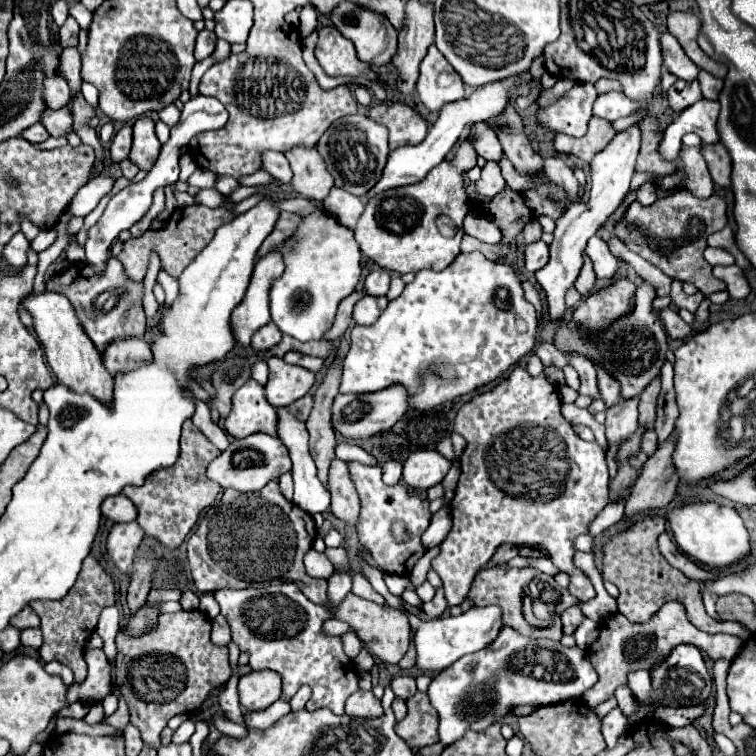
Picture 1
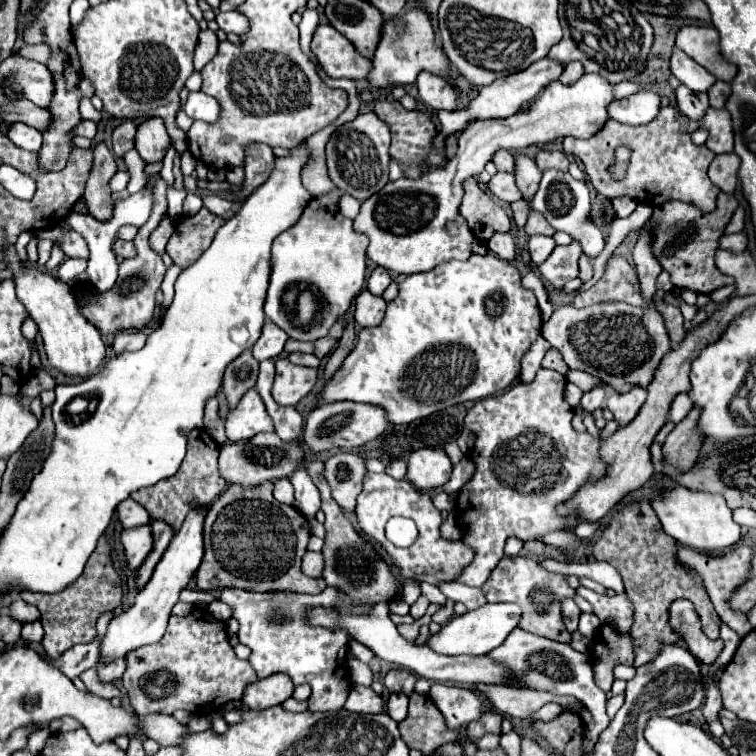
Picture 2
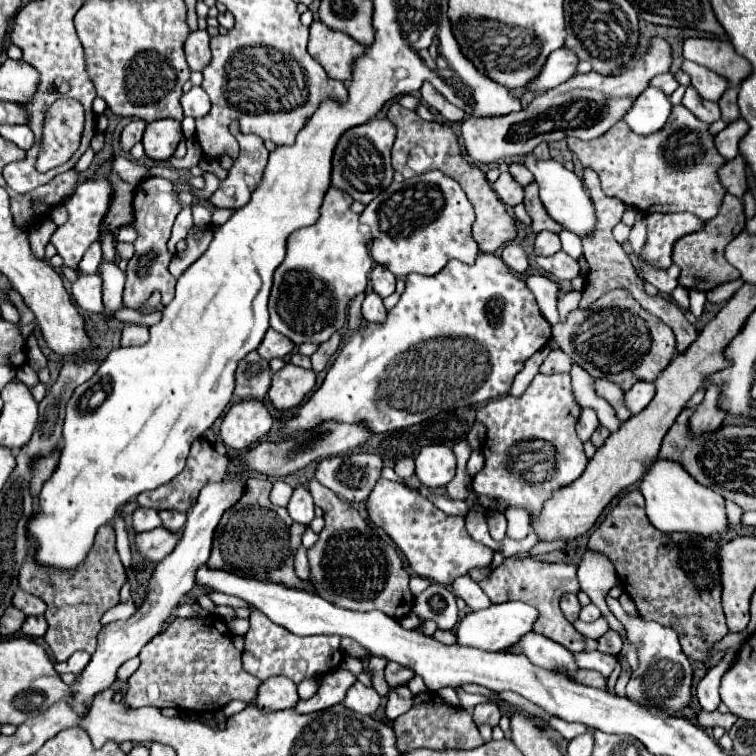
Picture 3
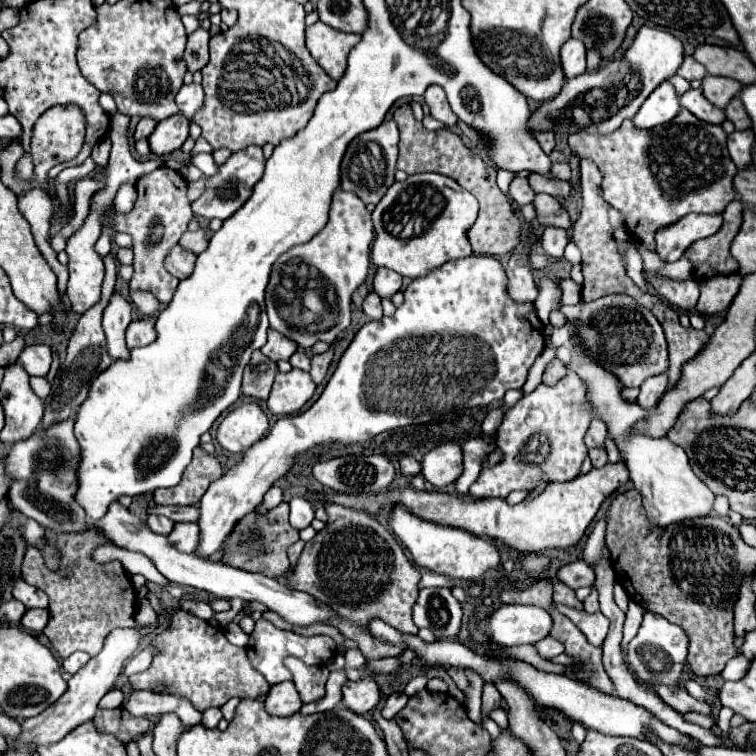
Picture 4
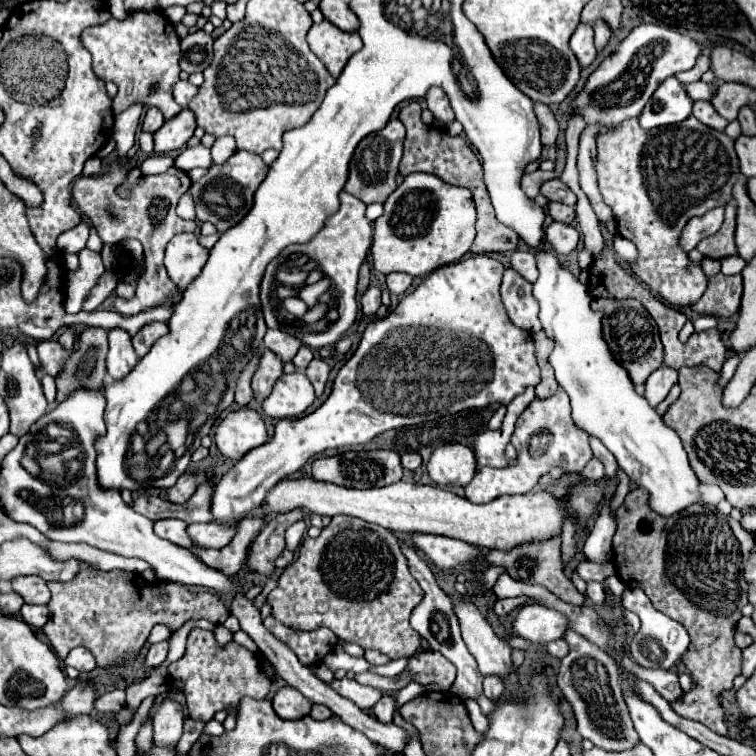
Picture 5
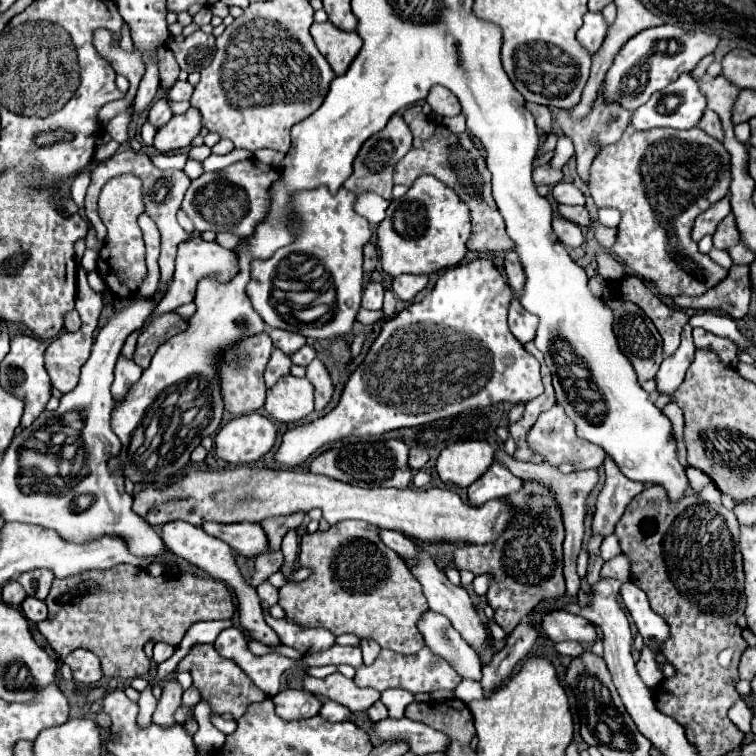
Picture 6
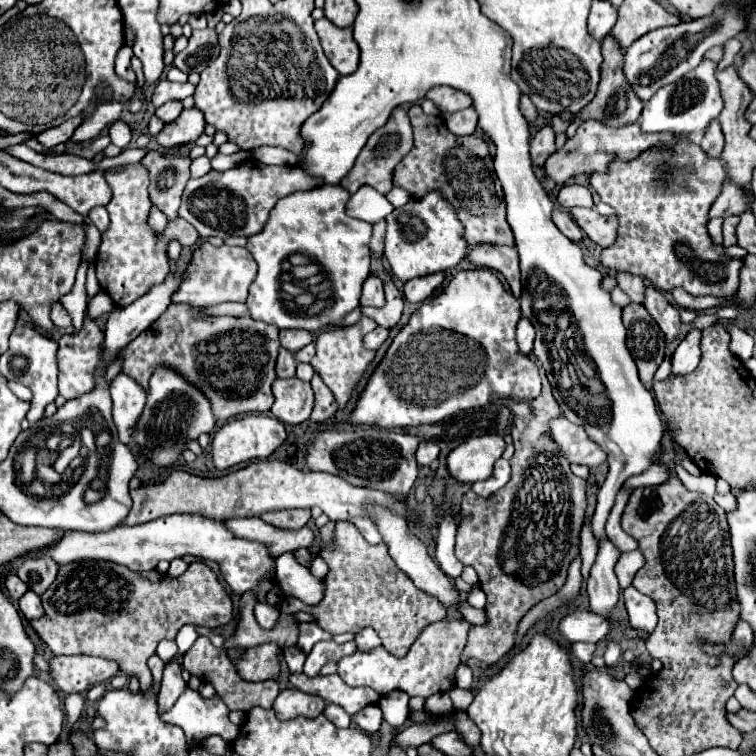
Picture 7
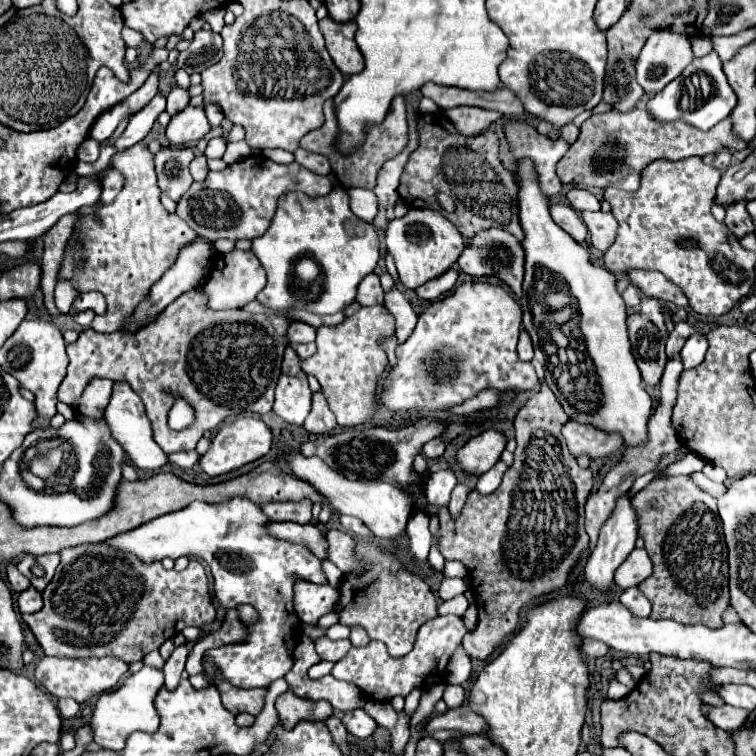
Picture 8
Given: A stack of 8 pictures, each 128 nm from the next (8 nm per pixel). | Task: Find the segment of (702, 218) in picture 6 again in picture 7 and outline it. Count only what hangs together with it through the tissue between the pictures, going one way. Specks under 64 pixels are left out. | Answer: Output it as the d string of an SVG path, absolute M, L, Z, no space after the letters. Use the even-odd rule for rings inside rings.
M724 182L722 194L716 198L716 202L712 204L708 218L726 218L726 216L734 216L734 214L742 214L744 210L748 210L748 202L752 202L752 196L748 194L748 198L744 198L744 194L740 194L740 190L736 190L736 186L732 186L732 182Z

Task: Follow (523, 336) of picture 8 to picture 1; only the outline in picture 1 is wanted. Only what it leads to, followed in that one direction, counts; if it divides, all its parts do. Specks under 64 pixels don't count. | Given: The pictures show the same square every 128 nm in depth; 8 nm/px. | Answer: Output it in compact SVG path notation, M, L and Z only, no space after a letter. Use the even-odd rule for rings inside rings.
M470 210L464 216L464 232L488 244L500 242L500 230L488 218L482 218L476 210Z

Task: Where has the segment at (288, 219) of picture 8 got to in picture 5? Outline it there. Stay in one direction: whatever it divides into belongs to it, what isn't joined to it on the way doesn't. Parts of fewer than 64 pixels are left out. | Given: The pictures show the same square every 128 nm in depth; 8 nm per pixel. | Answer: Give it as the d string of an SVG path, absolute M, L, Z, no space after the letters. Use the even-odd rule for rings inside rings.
M342 190L342 192L340 192L340 210L338 210L332 218L328 218L328 222L324 224L324 228L322 228L308 244L288 246L280 256L276 256L276 258L270 262L270 266L266 268L266 274L264 274L264 278L262 278L260 289L262 314L268 328L276 328L276 330L284 330L284 332L288 332L288 334L294 334L296 338L302 340L304 346L308 346L308 348L312 348L312 350L318 350L318 348L334 346L334 344L338 342L338 338L354 324L356 314L358 314L358 304L356 304L358 270L360 270L360 266L364 264L364 260L366 260L366 256L368 256L368 250L370 250L370 246L372 246L372 222L366 218L364 210L366 210L366 204L364 204L364 202L360 202L356 196L352 196L352 194L348 194L348 192ZM316 266L322 270L322 274L324 274L326 278L330 278L332 286L334 286L336 292L338 292L338 318L336 318L334 322L326 322L324 326L320 326L320 328L316 330L316 334L312 334L312 326L310 326L310 324L306 324L302 318L292 318L292 314L288 314L288 312L282 308L282 304L278 304L276 298L272 298L272 296L274 296L274 286L278 284L274 276L276 276L276 272L278 272L280 268L308 268L308 270L310 270L310 268L316 268Z

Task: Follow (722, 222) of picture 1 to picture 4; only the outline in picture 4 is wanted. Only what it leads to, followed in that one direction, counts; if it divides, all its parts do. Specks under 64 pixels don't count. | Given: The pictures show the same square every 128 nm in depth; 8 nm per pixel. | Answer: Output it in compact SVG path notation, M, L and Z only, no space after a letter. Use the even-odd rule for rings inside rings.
M734 200L726 206L724 210L724 224L720 230L704 240L696 240L684 256L692 262L694 266L694 280L704 282L714 276L726 276L726 274L736 274L738 266L736 260L730 256L730 242L738 234L742 226L742 214L744 206L740 200Z

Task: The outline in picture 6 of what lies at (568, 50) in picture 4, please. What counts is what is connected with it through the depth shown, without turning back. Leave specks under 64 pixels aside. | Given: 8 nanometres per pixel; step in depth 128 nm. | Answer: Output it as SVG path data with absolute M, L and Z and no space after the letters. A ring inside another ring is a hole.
M588 12L584 16L584 24L580 26L576 38L588 50L588 54L592 56L602 46L604 38L606 38L606 32L608 32L608 26L606 26L602 14L600 12Z

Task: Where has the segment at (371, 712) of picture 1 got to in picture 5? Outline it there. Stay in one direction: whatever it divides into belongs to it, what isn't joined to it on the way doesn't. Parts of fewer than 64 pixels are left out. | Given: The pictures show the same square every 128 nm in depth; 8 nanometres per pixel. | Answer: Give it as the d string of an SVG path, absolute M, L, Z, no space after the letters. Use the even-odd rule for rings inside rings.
M350 678L334 680L330 686L332 686L340 696L352 700L352 702L354 702L358 708L362 708L362 710L370 710L370 708L382 698L382 692L380 692L378 688L358 684L356 680L350 680Z

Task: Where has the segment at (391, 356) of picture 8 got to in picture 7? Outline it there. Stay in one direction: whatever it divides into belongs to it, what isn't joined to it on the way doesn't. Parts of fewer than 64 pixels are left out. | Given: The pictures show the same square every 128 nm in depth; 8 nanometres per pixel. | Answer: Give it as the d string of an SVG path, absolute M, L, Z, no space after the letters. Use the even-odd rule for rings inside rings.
M377 326L364 336L363 343L367 349L377 350L385 342L388 335L389 329Z

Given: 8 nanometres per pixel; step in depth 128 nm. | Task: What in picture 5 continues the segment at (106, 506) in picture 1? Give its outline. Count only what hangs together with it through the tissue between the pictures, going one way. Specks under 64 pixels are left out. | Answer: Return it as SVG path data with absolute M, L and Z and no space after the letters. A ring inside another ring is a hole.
M156 520L154 522L154 532L160 536L160 538L166 538L178 546L184 546L184 548L192 548L192 542L186 534L186 522L182 520Z

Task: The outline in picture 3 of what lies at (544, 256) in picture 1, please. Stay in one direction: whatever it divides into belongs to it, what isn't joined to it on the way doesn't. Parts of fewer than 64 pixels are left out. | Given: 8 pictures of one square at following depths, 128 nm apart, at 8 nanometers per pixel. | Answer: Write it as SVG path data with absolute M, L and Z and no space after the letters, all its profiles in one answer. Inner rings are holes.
M540 232L534 240L534 252L536 256L552 256L560 250L560 240L558 240L558 234L552 234L552 232Z

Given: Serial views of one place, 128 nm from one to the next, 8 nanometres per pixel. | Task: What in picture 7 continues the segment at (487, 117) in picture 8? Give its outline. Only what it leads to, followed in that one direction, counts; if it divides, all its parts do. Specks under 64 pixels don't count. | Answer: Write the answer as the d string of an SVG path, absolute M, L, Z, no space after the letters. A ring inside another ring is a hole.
M472 108L448 114L444 116L444 120L446 120L446 128L456 136L468 136L474 134L476 130L476 112Z

